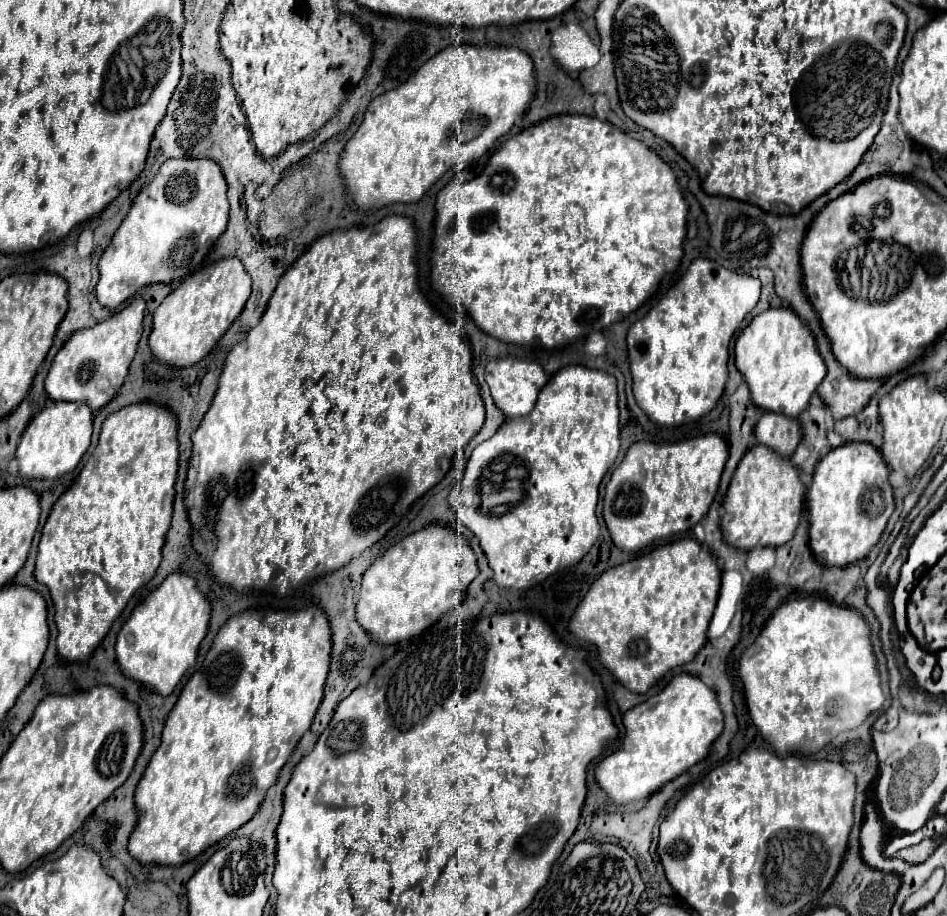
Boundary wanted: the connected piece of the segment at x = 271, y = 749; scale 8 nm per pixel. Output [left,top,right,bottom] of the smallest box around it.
[129,606,331,866]

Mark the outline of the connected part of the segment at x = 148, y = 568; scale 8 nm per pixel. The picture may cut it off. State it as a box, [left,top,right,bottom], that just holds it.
[35,400,177,662]

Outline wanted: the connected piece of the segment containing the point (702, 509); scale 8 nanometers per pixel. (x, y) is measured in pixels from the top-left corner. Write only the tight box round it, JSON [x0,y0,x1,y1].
[603,434,729,552]

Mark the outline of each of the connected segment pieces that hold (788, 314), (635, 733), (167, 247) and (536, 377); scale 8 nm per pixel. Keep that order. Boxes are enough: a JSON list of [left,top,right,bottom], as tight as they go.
[[735,308,825,416],[595,674,723,804],[97,158,227,308],[485,356,547,418]]

